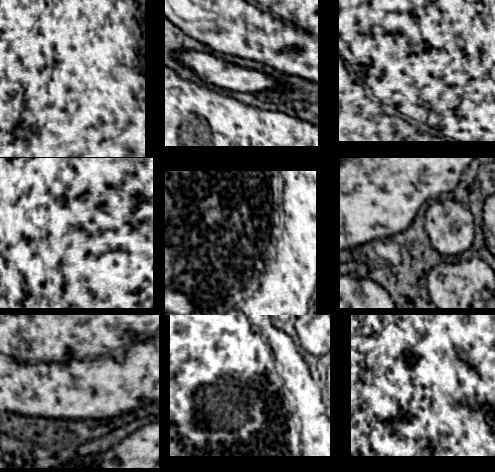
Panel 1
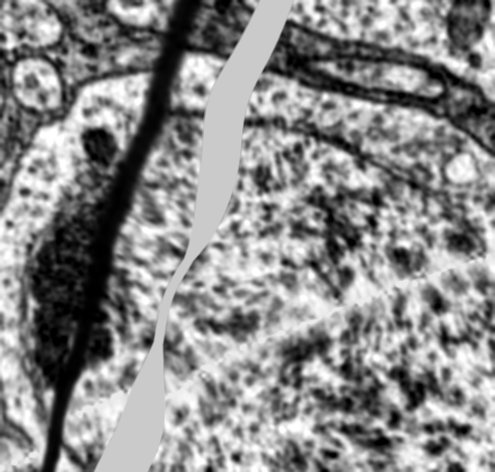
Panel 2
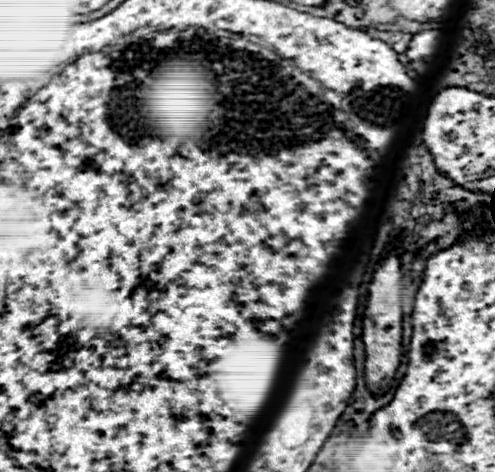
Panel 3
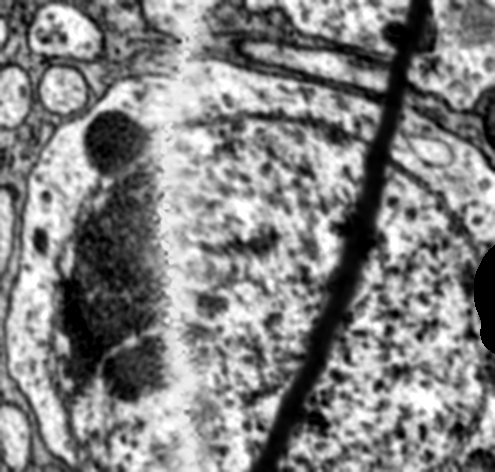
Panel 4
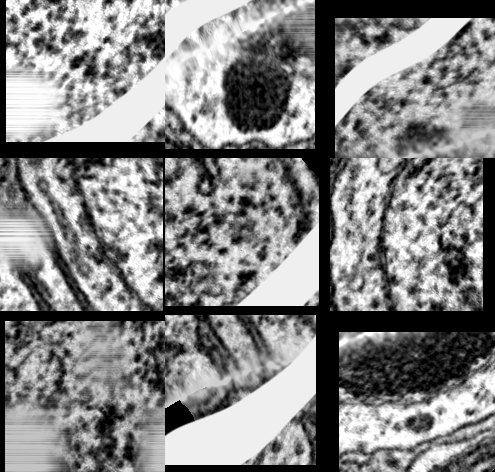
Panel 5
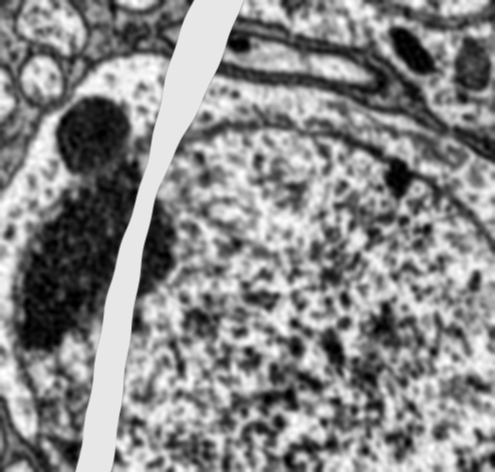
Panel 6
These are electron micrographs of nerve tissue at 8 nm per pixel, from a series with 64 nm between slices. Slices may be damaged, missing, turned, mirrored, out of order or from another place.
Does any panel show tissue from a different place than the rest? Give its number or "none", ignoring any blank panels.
none

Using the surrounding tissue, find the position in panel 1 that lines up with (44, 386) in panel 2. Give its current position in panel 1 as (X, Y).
(280, 384)

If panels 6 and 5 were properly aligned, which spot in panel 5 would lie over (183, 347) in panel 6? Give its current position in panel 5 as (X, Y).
(377, 104)

